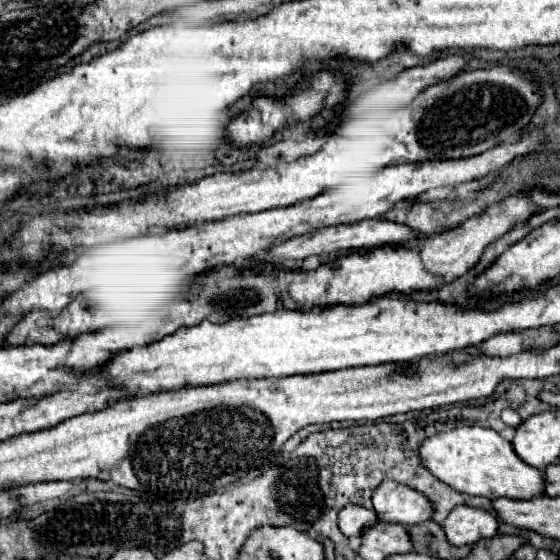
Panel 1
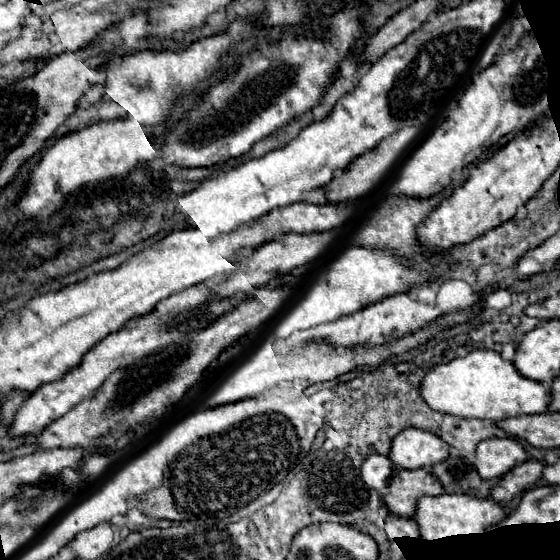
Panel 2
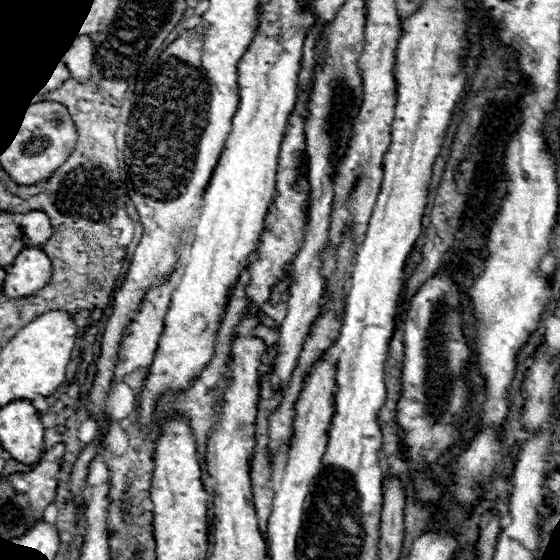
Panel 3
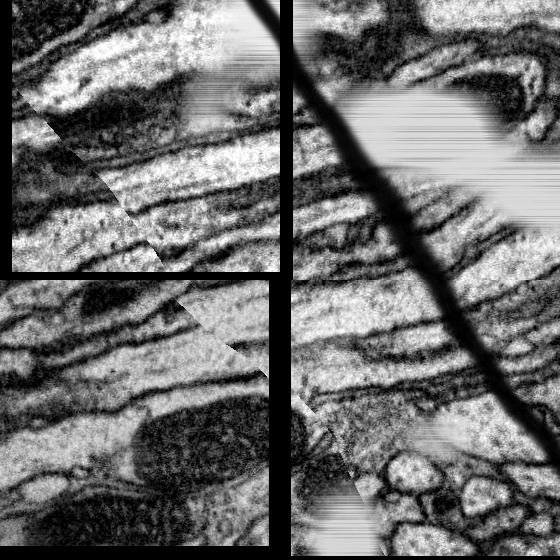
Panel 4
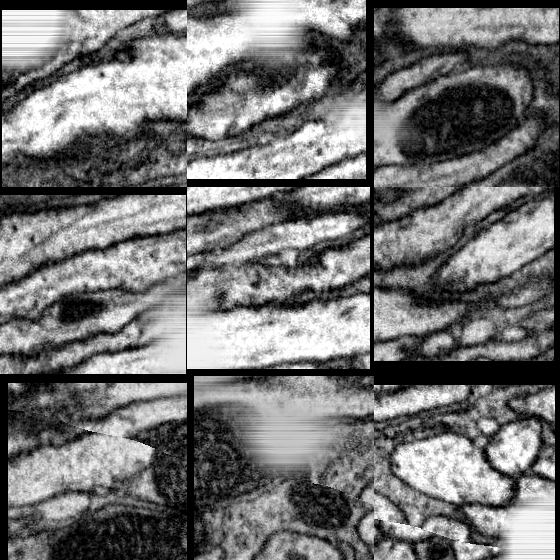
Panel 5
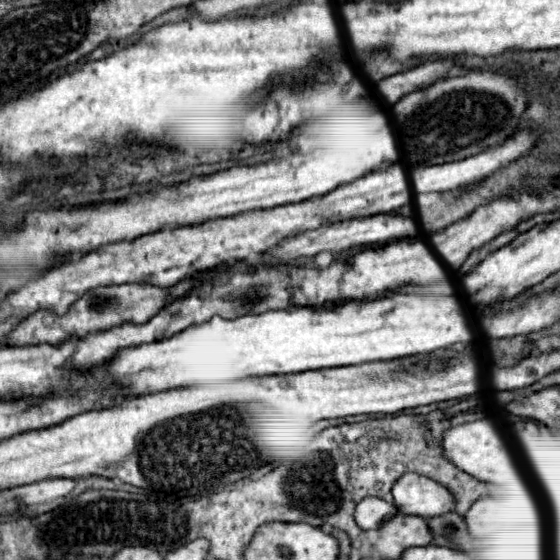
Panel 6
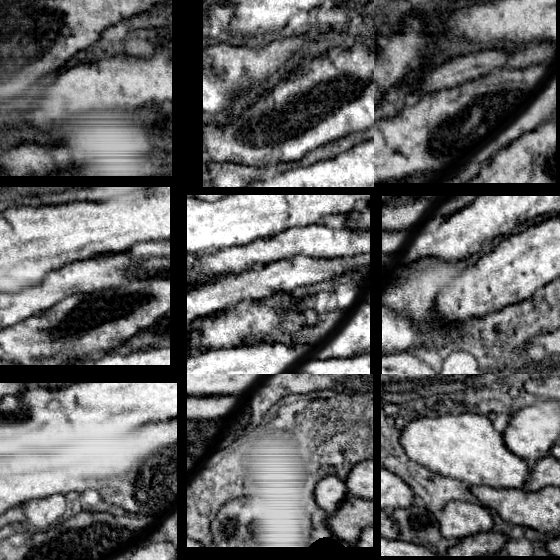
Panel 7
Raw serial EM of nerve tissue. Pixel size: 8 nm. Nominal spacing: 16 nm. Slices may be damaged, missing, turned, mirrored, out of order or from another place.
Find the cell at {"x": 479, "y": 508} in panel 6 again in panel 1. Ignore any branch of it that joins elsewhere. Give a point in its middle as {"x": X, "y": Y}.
{"x": 466, "y": 525}

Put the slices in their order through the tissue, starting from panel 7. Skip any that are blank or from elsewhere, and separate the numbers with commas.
7, 2, 3, 4, 5, 6, 1

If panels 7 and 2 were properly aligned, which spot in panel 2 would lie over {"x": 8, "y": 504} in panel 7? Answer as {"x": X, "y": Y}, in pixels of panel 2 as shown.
{"x": 58, "y": 544}

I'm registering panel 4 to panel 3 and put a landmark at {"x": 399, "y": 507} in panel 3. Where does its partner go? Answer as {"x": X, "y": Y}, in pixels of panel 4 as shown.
{"x": 415, "y": 64}

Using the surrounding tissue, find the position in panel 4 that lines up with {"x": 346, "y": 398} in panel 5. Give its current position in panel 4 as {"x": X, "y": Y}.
{"x": 374, "y": 368}

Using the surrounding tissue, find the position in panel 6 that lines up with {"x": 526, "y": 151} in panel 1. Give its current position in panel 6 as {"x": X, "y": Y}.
{"x": 512, "y": 156}

